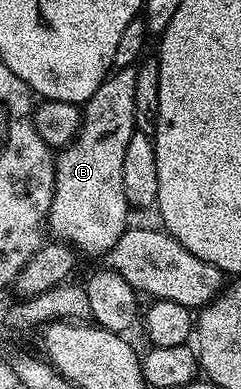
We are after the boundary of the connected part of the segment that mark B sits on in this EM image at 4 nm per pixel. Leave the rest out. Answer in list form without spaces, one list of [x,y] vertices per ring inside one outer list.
[[[122,67],[105,76],[88,103],[84,104],[81,127],[72,143],[60,148],[53,173],[53,200],[49,206],[47,231],[54,240],[68,243],[74,251],[85,255],[104,256],[127,230],[125,218],[131,207],[125,200],[123,185],[123,155],[135,130],[135,81],[137,67]]]

